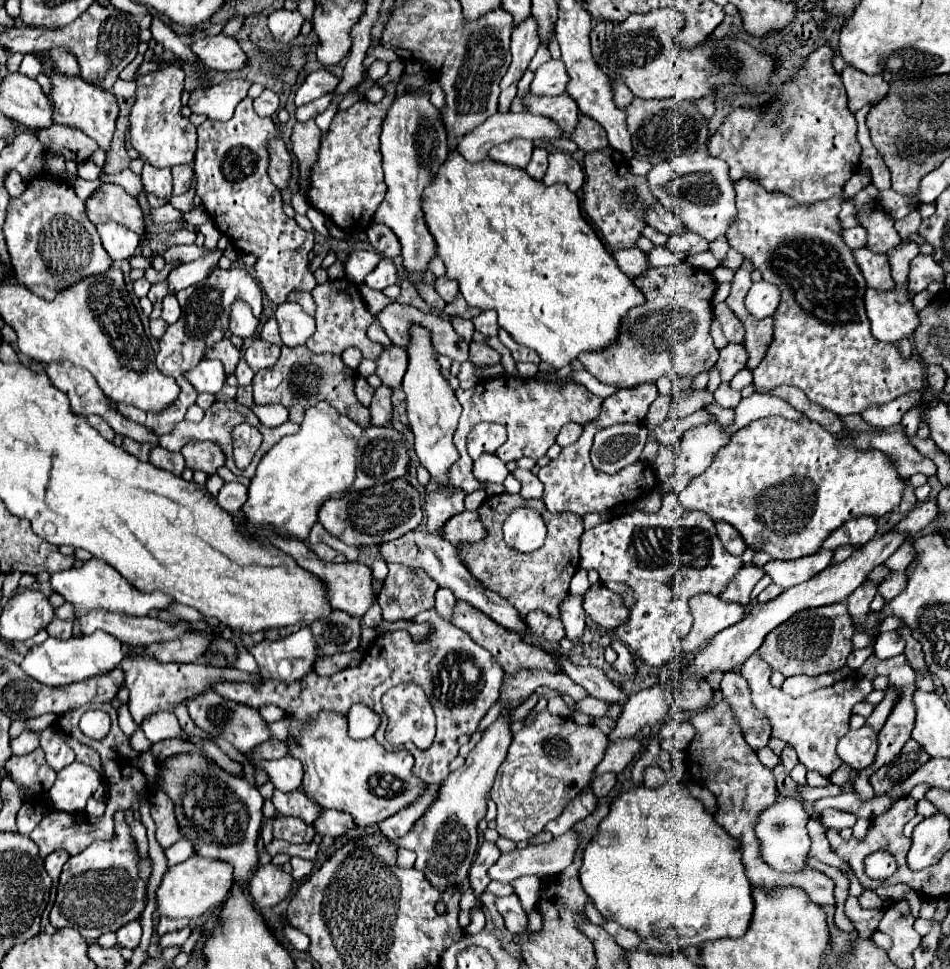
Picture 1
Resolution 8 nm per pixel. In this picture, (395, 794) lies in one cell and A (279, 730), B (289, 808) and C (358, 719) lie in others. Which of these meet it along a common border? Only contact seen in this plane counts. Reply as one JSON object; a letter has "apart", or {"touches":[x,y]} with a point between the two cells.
{"A":{"touches":[289,729]},"B":{"touches":[311,798]},"C":{"touches":[350,736]}}

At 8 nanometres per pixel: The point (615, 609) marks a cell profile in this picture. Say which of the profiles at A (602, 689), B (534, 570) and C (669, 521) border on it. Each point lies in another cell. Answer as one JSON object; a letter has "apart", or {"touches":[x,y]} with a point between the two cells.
{"A":"apart","B":"apart","C":{"touches":[622,621]}}

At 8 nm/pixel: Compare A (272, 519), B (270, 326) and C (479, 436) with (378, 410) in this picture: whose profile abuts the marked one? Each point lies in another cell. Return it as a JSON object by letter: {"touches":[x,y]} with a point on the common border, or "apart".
{"A":{"touches":[380,426]},"B":"apart","C":"apart"}

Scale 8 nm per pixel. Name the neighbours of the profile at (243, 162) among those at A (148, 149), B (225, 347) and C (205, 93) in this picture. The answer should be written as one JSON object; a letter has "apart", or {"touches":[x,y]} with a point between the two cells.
{"A":{"touches":[196,146]},"B":"apart","C":{"touches":[231,117]}}

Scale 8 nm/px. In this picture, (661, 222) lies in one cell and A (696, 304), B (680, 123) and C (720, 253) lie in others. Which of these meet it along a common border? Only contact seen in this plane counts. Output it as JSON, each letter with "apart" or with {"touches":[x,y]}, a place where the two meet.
{"A":"apart","B":"apart","C":"apart"}

